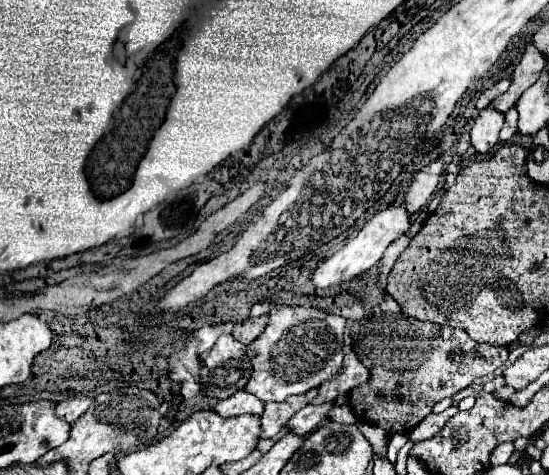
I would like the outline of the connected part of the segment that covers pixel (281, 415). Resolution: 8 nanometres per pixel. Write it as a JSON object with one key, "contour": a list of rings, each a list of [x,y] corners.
{"contour":[[[311,389],[303,395],[287,397],[281,403],[265,403],[265,411],[261,415],[261,435],[259,435],[259,439],[275,437],[285,427],[285,423],[291,419],[291,415],[295,415],[299,409],[303,409],[315,395],[317,395],[317,389]]]}

